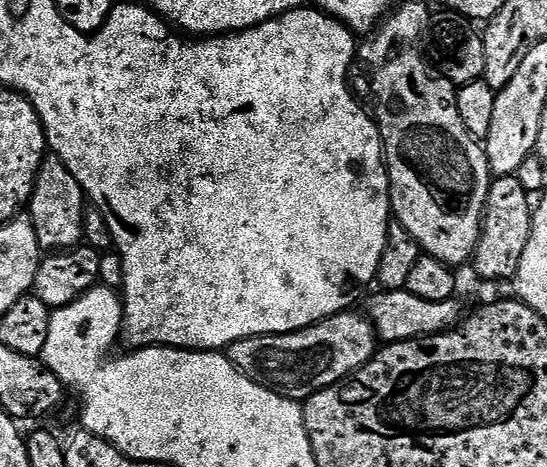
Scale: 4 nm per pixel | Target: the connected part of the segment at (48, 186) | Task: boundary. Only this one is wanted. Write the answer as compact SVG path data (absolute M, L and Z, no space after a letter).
M45 154L40 171L36 175L32 198L26 204L27 214L32 220L34 233L38 237L41 248L45 252L55 253L71 251L72 248L81 246L84 238L85 210L86 196L78 185L74 173L70 173L56 155Z

